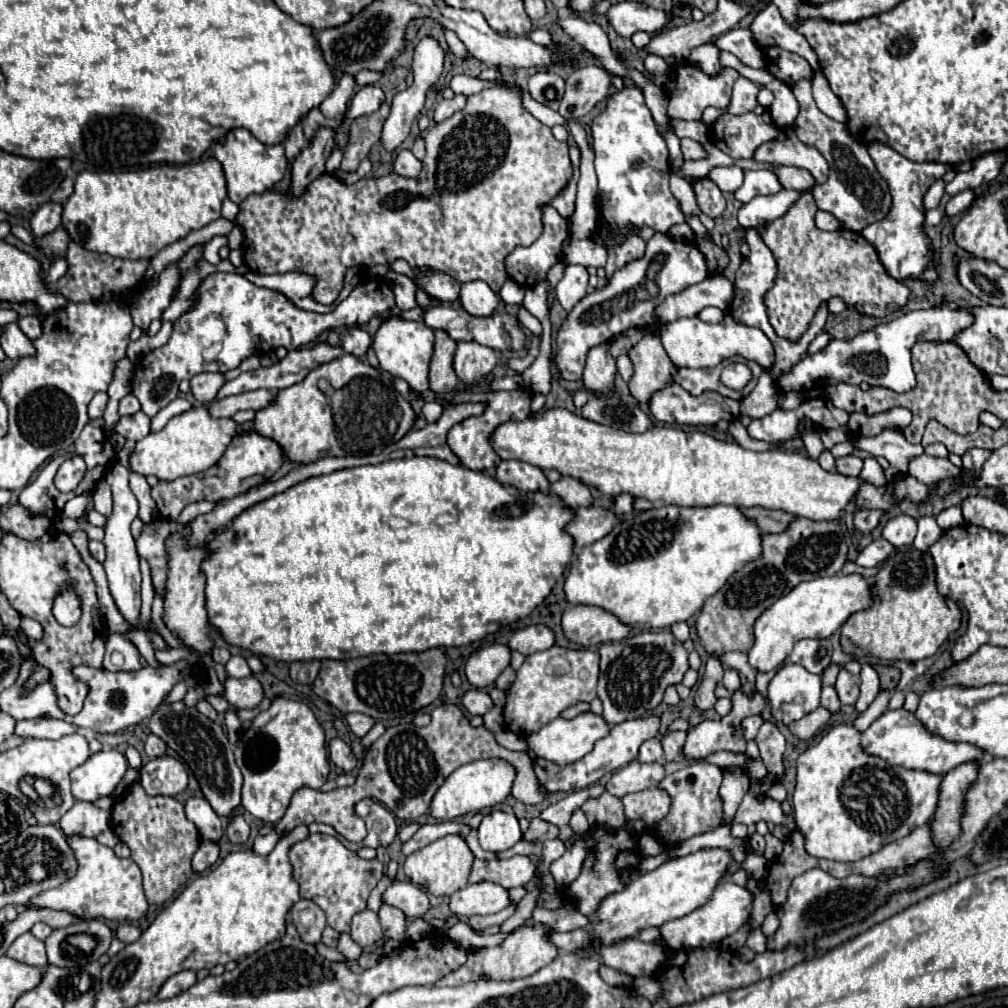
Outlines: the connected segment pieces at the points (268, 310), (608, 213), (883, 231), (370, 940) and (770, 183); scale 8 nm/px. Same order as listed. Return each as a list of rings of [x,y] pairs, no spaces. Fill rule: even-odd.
[[[214,272],[208,274],[200,286],[196,288],[196,300],[190,308],[190,312],[184,312],[172,328],[170,340],[152,350],[142,358],[140,364],[136,364],[134,372],[134,386],[132,394],[140,400],[142,412],[150,418],[154,418],[166,404],[176,400],[180,394],[178,386],[182,380],[192,378],[200,372],[222,372],[236,368],[244,358],[254,356],[260,352],[260,344],[264,342],[264,352],[270,352],[272,348],[284,346],[286,350],[294,350],[300,346],[306,346],[314,342],[322,332],[332,328],[352,328],[352,326],[366,326],[372,316],[378,316],[382,312],[390,312],[394,304],[394,292],[386,280],[376,280],[376,286],[360,284],[356,286],[346,300],[342,300],[334,312],[328,314],[316,314],[306,312],[302,308],[294,308],[282,292],[274,292],[268,288],[258,288],[256,284],[250,284],[240,274],[224,274]],[[216,342],[222,342],[220,352],[212,358],[206,350],[214,346]]]
[[[626,86],[614,92],[606,104],[608,124],[602,124],[602,114],[592,120],[592,148],[596,154],[598,198],[604,206],[602,214],[612,226],[650,226],[656,232],[668,232],[670,226],[684,222],[684,214],[674,200],[668,174],[670,154],[658,126],[644,104],[644,96],[636,86]]]
[[[872,142],[868,146],[868,152],[882,174],[882,178],[888,182],[890,192],[892,192],[892,210],[886,220],[874,222],[862,230],[862,236],[876,248],[880,262],[888,270],[888,274],[896,280],[906,280],[906,278],[926,278],[926,280],[936,280],[936,268],[930,258],[930,240],[922,232],[922,222],[924,222],[924,196],[928,188],[942,178],[948,172],[948,164],[940,162],[912,162],[906,156],[898,154],[890,146],[882,142]]]
[[[362,910],[352,918],[352,940],[362,948],[372,948],[378,940],[382,940],[382,928],[378,914],[372,910]]]
[[[744,172],[744,184],[734,192],[736,200],[742,204],[748,204],[754,196],[760,194],[776,194],[782,190],[782,184],[778,182],[774,172]]]

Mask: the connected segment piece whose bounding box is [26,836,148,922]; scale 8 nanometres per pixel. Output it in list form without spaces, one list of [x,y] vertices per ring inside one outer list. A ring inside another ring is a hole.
[[[68,836],[68,844],[74,850],[74,856],[78,860],[78,872],[60,884],[58,888],[46,890],[30,904],[28,908],[52,908],[52,910],[62,910],[70,912],[78,920],[96,920],[96,918],[106,918],[106,920],[138,920],[140,916],[146,914],[148,902],[144,906],[144,890],[142,890],[142,874],[140,868],[128,858],[122,860],[114,854],[112,848],[102,846],[94,838],[84,838],[84,836]]]

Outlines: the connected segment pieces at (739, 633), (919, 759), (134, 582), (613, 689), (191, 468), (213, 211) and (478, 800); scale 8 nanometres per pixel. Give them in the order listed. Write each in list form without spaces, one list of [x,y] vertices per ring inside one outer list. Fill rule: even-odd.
[[[794,516],[784,532],[762,534],[760,558],[744,564],[742,570],[734,572],[728,582],[704,602],[704,608],[696,622],[702,646],[708,650],[708,654],[724,654],[732,650],[748,652],[754,642],[754,620],[766,608],[770,608],[776,600],[786,596],[804,580],[836,576],[842,570],[846,556],[848,544],[838,520],[816,522],[810,518]]]
[[[886,710],[868,730],[862,732],[862,748],[868,754],[884,758],[888,764],[912,768],[912,770],[926,770],[932,774],[946,774],[958,764],[966,762],[980,762],[984,758],[982,748],[966,742],[948,742],[942,740],[942,736],[934,736],[932,732],[926,732],[924,724],[908,710]]]
[[[114,464],[112,470],[106,476],[106,482],[112,488],[114,494],[114,510],[108,516],[108,524],[106,524],[106,536],[104,536],[104,544],[106,544],[106,562],[104,562],[104,570],[108,576],[108,586],[110,586],[110,594],[122,614],[122,618],[136,630],[144,630],[142,620],[140,620],[140,566],[138,566],[138,552],[134,546],[134,538],[130,534],[130,524],[132,520],[138,516],[138,500],[132,494],[130,486],[128,486],[128,470],[122,464]]]
[[[670,630],[638,632],[620,642],[608,642],[600,646],[600,680],[598,698],[604,704],[606,724],[622,724],[626,720],[638,720],[650,716],[664,698],[668,686],[682,682],[688,666],[688,652],[674,638]]]
[[[190,408],[188,412],[174,416],[160,432],[148,434],[136,442],[136,450],[130,456],[130,468],[144,476],[154,474],[160,480],[174,480],[180,476],[192,476],[206,472],[222,458],[230,440],[236,436],[236,422],[232,418],[212,418],[206,408]]]
[[[216,158],[178,166],[155,164],[136,172],[84,170],[64,204],[62,226],[70,240],[86,250],[114,258],[148,260],[192,230],[218,220],[224,198],[226,182]]]
[[[476,760],[464,764],[458,770],[454,770],[438,788],[430,804],[430,814],[438,820],[454,820],[468,812],[480,812],[482,808],[496,806],[510,794],[512,782],[514,782],[514,768],[504,760]]]

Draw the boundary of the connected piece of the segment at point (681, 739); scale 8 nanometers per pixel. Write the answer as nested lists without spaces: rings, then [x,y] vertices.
[[[674,730],[662,734],[662,748],[666,762],[682,762],[682,746],[684,746],[687,732]]]

